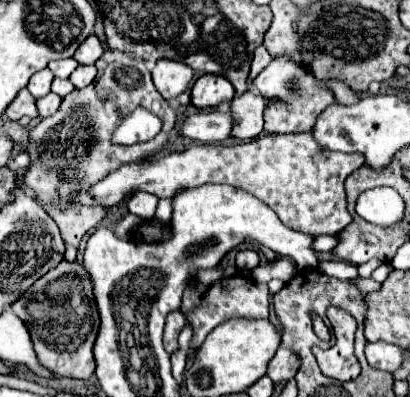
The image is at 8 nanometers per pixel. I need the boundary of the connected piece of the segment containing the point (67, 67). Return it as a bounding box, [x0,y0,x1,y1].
[49,58,79,78]

